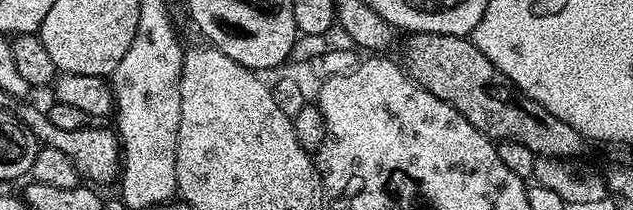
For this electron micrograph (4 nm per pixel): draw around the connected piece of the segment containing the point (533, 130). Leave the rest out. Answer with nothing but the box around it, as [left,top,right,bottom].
[403,34,585,160]

